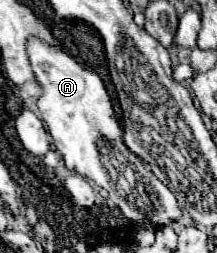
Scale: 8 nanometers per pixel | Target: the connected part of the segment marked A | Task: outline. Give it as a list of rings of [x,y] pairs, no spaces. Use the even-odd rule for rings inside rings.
[[[36,37],[28,41],[28,55],[32,71],[42,87],[42,95],[38,99],[42,121],[54,139],[56,151],[64,157],[66,167],[106,189],[110,201],[132,223],[164,227],[178,221],[182,217],[182,209],[172,191],[160,183],[148,165],[124,145],[124,131],[114,117],[112,101],[102,79],[94,71],[76,63],[60,47],[48,47]]]

